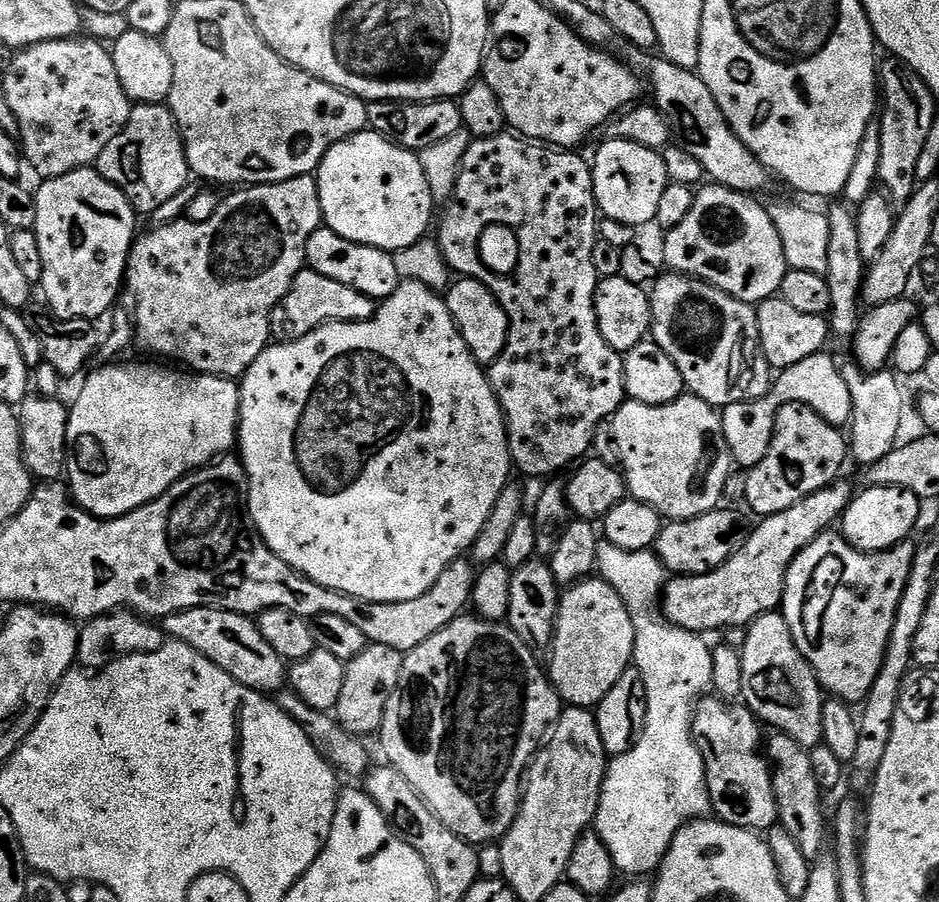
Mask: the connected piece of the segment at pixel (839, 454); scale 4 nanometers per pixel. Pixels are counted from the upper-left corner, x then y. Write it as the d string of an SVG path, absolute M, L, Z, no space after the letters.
M788 404L778 410L774 422L773 436L770 438L769 449L762 462L752 467L744 480L743 499L757 512L757 517L773 516L782 510L790 510L794 502L802 502L810 494L827 488L841 479L840 471L844 468L844 460L849 459L849 441L839 427L828 424L814 409L802 404Z

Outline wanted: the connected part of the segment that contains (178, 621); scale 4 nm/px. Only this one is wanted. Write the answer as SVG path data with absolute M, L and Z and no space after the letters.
M191 608L163 617L162 628L171 639L182 642L198 654L210 658L214 666L226 670L239 684L253 688L255 692L276 694L286 684L286 662L262 638L256 620L237 612L221 608Z

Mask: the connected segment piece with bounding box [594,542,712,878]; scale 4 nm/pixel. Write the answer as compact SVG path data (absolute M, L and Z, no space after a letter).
M601 542L596 572L599 579L605 580L620 595L634 622L636 641L632 659L634 667L640 671L642 686L646 690L646 722L636 745L626 754L613 756L609 761L600 791L594 831L602 838L602 842L606 842L606 850L610 850L617 873L625 872L628 878L648 878L659 869L678 830L693 820L705 819L712 812L702 754L692 737L692 711L696 708L697 700L712 688L712 648L701 633L675 628L662 618L658 601L666 583L666 569L655 551L622 550L613 544Z

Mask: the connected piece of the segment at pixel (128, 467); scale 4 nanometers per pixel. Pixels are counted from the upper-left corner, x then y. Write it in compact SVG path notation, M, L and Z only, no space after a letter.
M108 362L97 372L87 373L88 381L80 388L76 401L71 401L68 410L68 425L66 426L66 484L70 489L70 496L84 511L101 520L117 520L120 516L130 514L142 506L149 504L151 500L157 500L160 495L172 484L178 483L183 476L205 464L212 463L221 454L227 453L228 448L237 441L238 425L240 423L240 386L235 379L222 376L202 376L193 374L188 370L177 370L172 366L159 368L156 364L116 364L120 362Z

